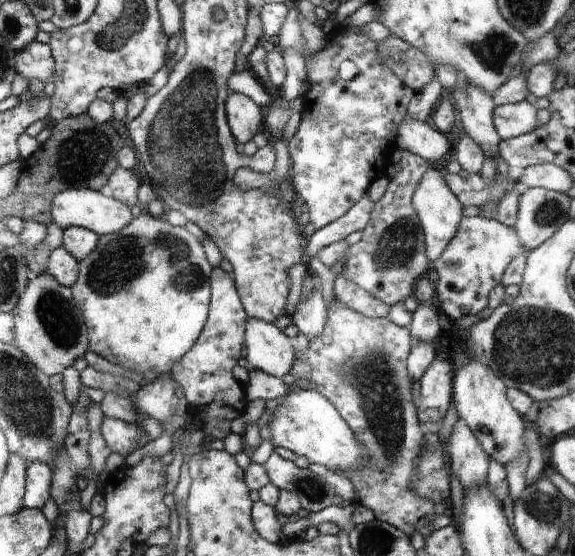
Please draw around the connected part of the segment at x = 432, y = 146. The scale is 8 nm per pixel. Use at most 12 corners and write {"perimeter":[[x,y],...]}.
{"perimeter":[[410,117],[398,146],[430,164],[450,150],[442,132]]}

